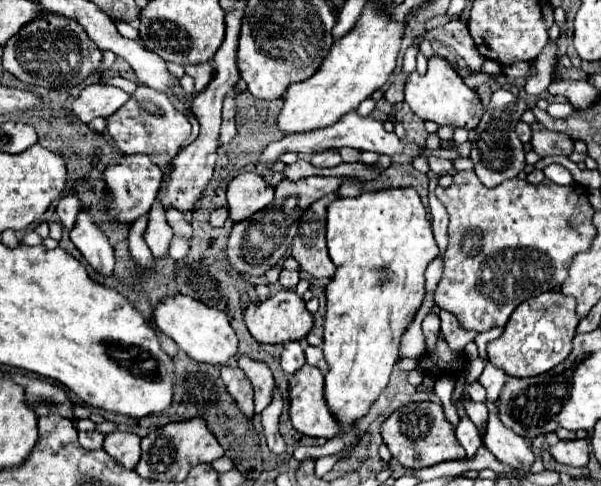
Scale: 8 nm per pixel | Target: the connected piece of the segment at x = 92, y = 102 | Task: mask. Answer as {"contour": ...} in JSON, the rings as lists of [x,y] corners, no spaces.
{"contour":[[[93,84],[93,86],[87,86],[79,94],[79,98],[73,102],[73,112],[81,118],[81,122],[89,124],[97,116],[109,118],[127,100],[129,100],[129,94],[119,90],[119,88],[115,88],[115,86]]]}

